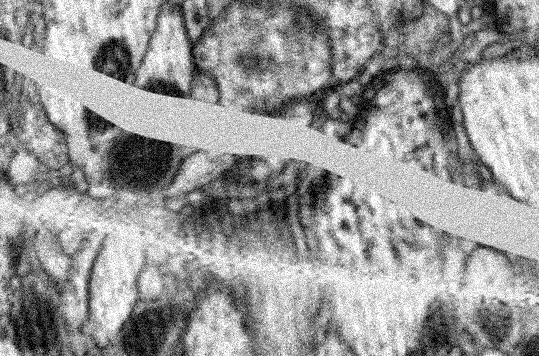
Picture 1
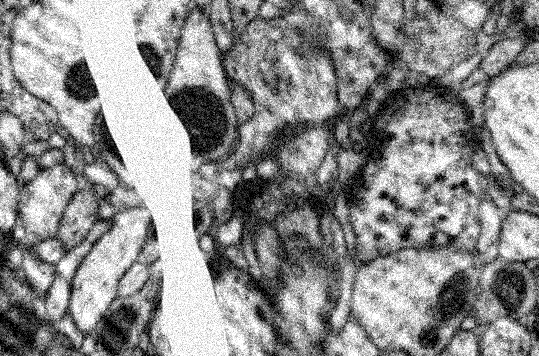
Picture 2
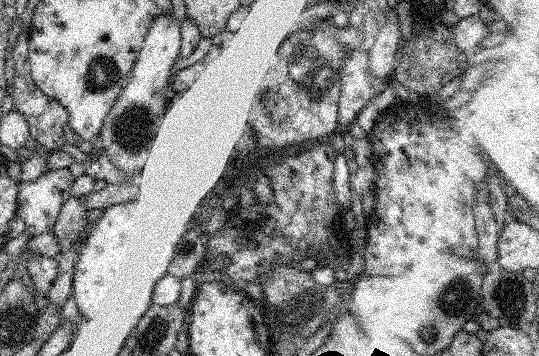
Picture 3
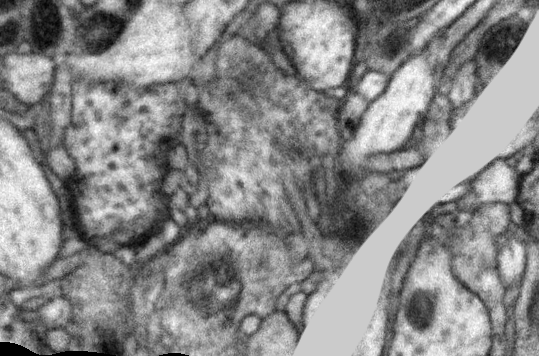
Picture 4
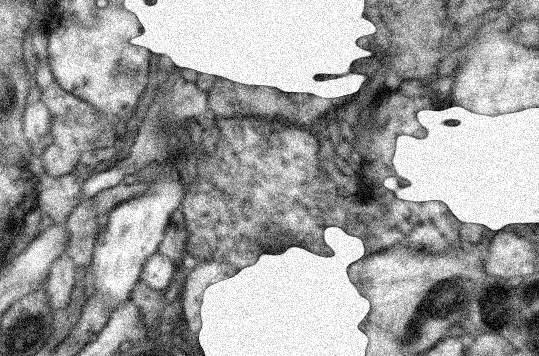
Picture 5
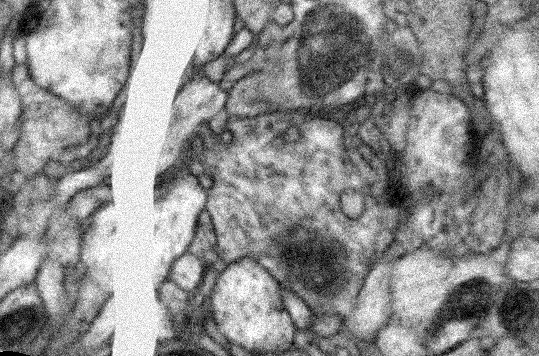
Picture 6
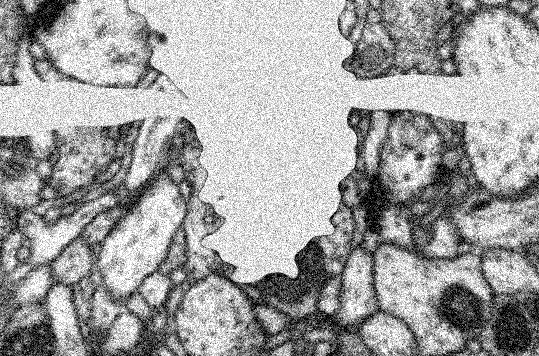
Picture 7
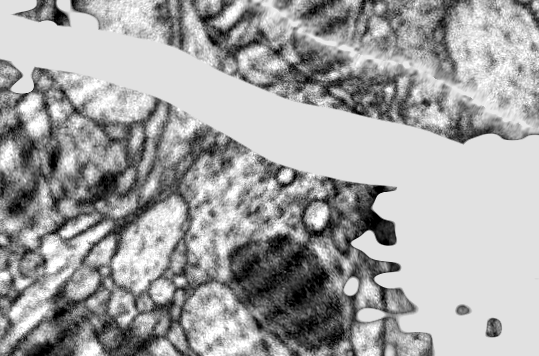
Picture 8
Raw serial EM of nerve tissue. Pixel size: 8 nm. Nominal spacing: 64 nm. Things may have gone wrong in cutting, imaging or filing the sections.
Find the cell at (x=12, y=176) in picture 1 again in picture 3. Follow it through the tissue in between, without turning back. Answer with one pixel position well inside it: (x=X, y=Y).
(x=15, y=129)

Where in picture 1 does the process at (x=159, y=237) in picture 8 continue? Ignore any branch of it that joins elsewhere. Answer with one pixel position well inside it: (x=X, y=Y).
(x=114, y=282)

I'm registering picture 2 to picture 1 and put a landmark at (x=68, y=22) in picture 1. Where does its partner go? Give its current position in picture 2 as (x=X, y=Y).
(x=32, y=42)

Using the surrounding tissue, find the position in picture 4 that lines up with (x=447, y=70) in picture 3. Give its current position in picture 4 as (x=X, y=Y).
(x=81, y=278)

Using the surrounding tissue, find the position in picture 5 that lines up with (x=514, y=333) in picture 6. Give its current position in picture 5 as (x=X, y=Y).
(x=497, y=331)

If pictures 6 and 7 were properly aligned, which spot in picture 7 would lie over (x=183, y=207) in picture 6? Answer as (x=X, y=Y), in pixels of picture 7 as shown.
(x=160, y=225)

